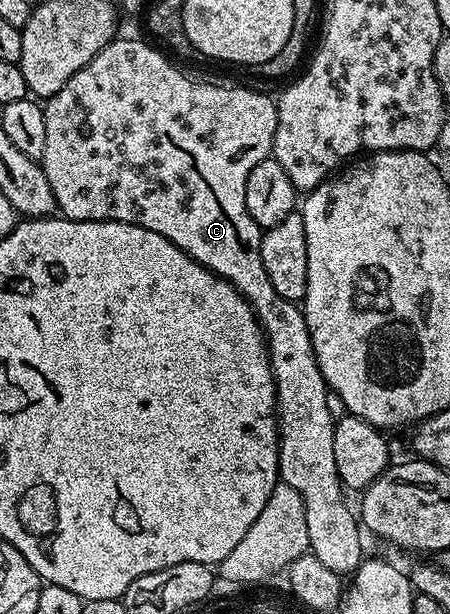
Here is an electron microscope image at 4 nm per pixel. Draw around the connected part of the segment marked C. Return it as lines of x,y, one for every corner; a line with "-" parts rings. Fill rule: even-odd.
114,38
106,48
99,50
83,70
71,74
63,86
54,96
44,101
45,121
47,122
47,143
43,150
43,158
39,162
41,169
47,174
47,182
51,182
51,194
55,194
60,215
66,220
110,220
111,222
123,222
134,224
143,230
151,230
155,234
163,234
163,238
170,240
175,246
179,246
195,262
199,262
207,270
211,270
216,276
222,276
229,280
243,294
243,298
253,308
257,321
261,324
261,331
265,333
265,343
269,349
269,361
273,371
273,381
277,391
277,445
279,446
279,480
280,483
291,486
297,490
303,498
303,507
307,516
307,529
310,535
309,552
327,570
342,578
348,577
357,571
360,566
363,553
361,553
361,532
362,525
358,517
349,509
345,501
346,489
339,478
339,470
335,470
335,420
327,410
327,394
329,388
325,384
323,374
319,370
319,362
315,358
315,350
311,346
311,334
307,330
305,313
294,301
279,298
275,294
275,286
271,286
271,278
267,278
267,270
263,270
263,254
261,253
262,229
247,214
245,195
247,194
247,174
259,166
259,162
270,159
273,150
273,139
275,138
275,126
277,125
277,102
271,95
265,92
256,92
253,88
224,88
221,84
204,84
201,80
192,80
184,76
163,53
141,40
121,40

